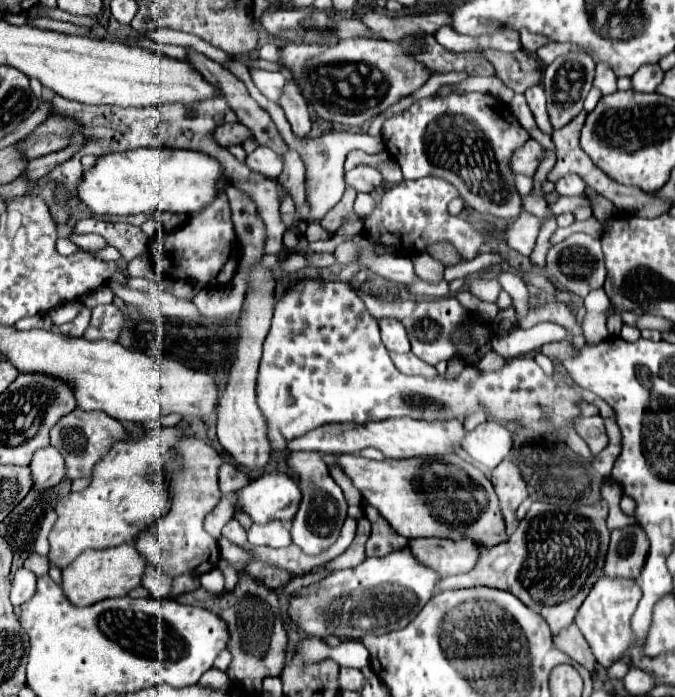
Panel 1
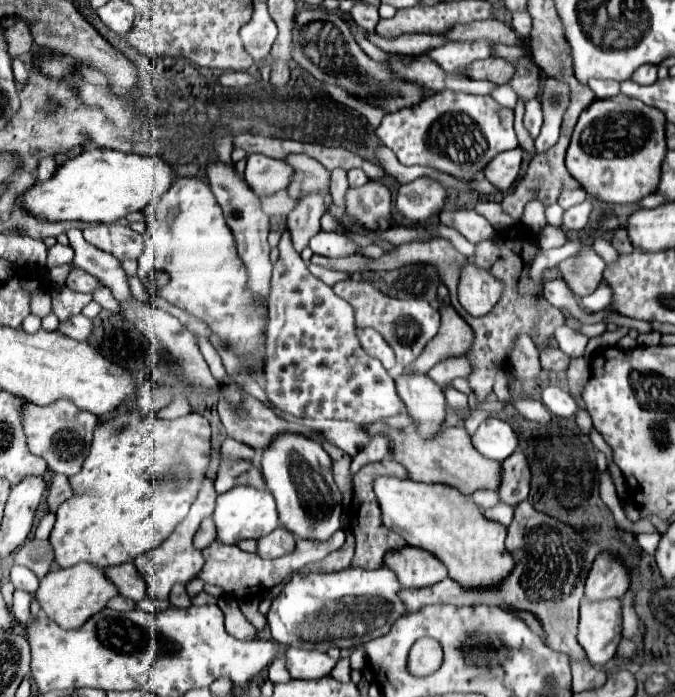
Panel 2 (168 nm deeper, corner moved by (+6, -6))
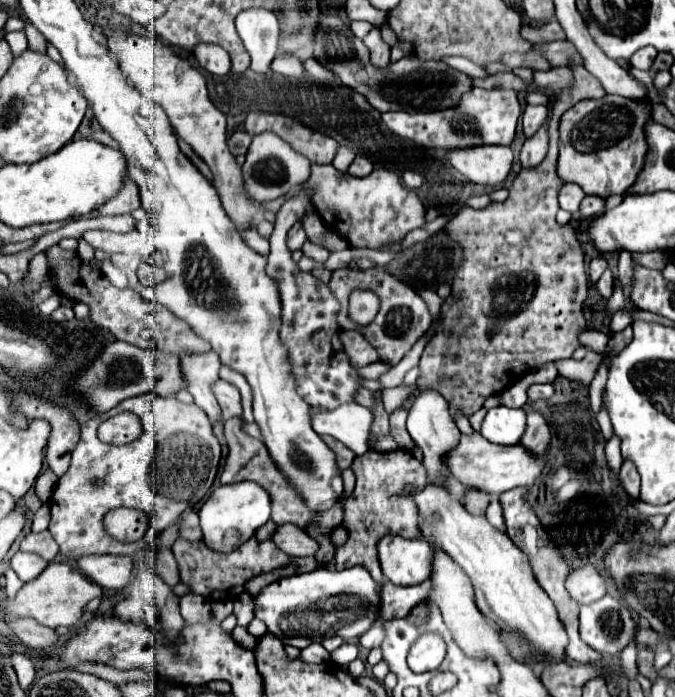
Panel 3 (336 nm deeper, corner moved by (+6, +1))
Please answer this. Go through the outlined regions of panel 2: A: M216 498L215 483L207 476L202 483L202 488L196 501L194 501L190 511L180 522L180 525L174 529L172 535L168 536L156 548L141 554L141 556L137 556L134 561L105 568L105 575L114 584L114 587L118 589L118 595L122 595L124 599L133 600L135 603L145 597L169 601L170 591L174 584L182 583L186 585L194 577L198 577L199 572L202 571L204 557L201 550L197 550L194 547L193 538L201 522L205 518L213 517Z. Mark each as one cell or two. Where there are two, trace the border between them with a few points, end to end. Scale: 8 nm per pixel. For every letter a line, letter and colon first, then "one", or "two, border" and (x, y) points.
A: two, border (133, 561), (134, 567), (143, 578), (144, 590), (147, 596)

